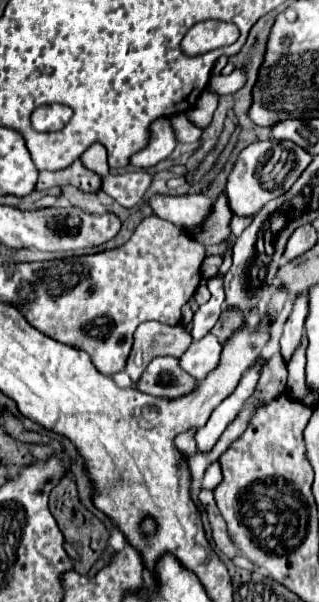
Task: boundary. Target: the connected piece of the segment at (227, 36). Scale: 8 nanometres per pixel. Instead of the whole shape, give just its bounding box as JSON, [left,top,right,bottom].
[183,20,239,56]

